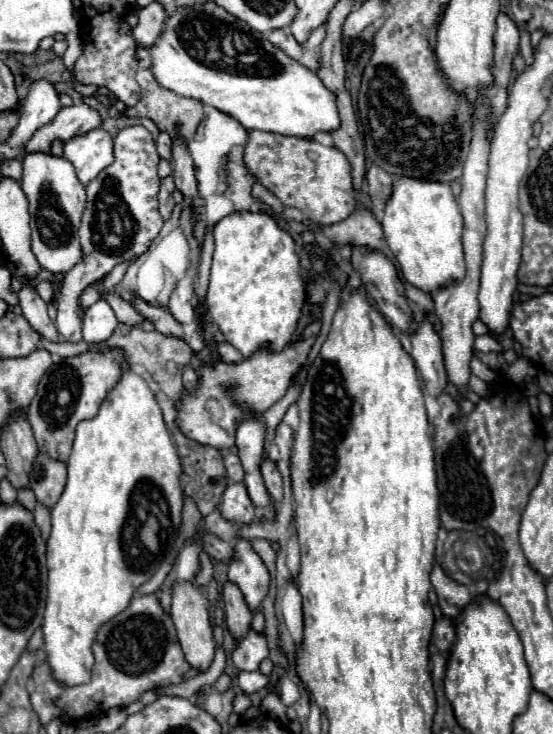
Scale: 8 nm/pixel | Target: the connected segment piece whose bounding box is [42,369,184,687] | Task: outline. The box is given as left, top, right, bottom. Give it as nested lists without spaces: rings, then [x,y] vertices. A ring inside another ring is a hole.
[[[130,369],[124,371],[118,385],[102,403],[98,415],[94,419],[82,421],[76,427],[72,455],[68,459],[68,483],[62,497],[52,507],[52,533],[46,543],[48,599],[42,621],[42,633],[46,663],[52,669],[52,677],[60,685],[74,687],[90,681],[94,665],[92,645],[96,641],[96,633],[104,623],[108,623],[112,617],[116,617],[130,605],[136,589],[156,573],[162,563],[162,555],[172,549],[180,525],[180,509],[184,499],[180,489],[180,473],[182,465],[176,447],[170,439],[170,433],[164,427],[162,411],[154,399],[154,393],[140,375]],[[138,487],[160,487],[160,509],[152,511],[158,521],[156,537],[160,547],[152,551],[140,539],[142,521],[128,519],[132,499]]]

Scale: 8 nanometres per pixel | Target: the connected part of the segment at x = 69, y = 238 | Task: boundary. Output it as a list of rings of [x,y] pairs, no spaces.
[[[32,151],[24,153],[24,173],[22,173],[22,189],[30,203],[30,227],[32,227],[32,251],[42,265],[42,269],[50,273],[66,273],[80,261],[80,243],[78,243],[78,227],[84,211],[86,189],[76,177],[74,165],[60,157]]]

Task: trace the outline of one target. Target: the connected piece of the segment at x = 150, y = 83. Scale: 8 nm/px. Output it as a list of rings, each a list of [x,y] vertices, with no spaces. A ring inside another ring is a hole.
[[[138,69],[136,73],[136,81],[142,89],[142,99],[140,103],[136,103],[134,107],[126,109],[124,115],[132,115],[132,117],[150,117],[158,127],[160,131],[166,131],[170,135],[174,135],[176,131],[184,137],[184,141],[190,141],[192,139],[192,133],[196,131],[196,125],[200,123],[204,111],[202,111],[202,103],[196,101],[196,99],[190,99],[190,97],[182,97],[178,93],[172,93],[160,85],[156,85],[152,73],[148,69]]]

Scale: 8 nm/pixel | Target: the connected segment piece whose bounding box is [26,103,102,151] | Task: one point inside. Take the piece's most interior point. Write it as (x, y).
(78, 118)

